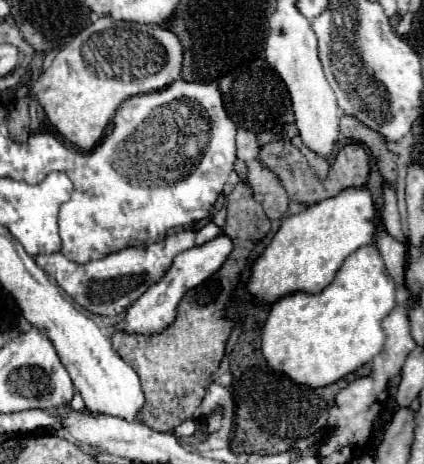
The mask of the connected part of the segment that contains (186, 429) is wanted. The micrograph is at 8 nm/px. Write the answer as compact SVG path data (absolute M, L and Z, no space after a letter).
M187 419L187 421L183 421L179 427L175 427L171 433L173 433L177 439L181 439L181 437L191 437L195 431L197 431L197 421L195 421L195 419Z

